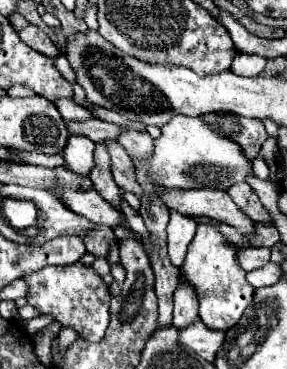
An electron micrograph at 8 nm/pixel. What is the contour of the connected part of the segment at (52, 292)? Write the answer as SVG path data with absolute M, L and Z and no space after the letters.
M80 262L70 266L48 266L36 274L24 276L30 284L28 290L28 304L36 306L42 314L54 316L54 320L62 322L62 326L74 326L82 338L98 342L102 340L108 328L108 286L90 266L82 266Z

